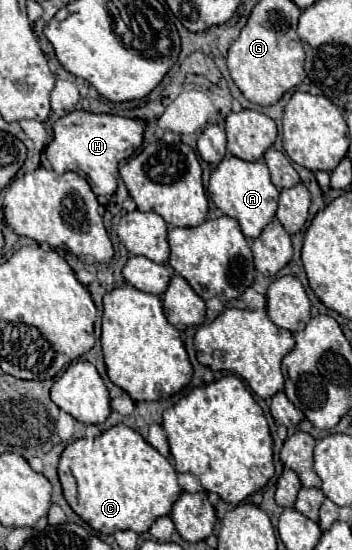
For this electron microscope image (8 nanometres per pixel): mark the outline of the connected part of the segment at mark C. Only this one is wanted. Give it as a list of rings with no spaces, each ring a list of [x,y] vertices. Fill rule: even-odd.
[[[117,424],[95,438],[77,438],[61,454],[59,480],[71,510],[101,534],[133,530],[143,534],[151,524],[167,516],[181,494],[177,472],[141,434]]]

